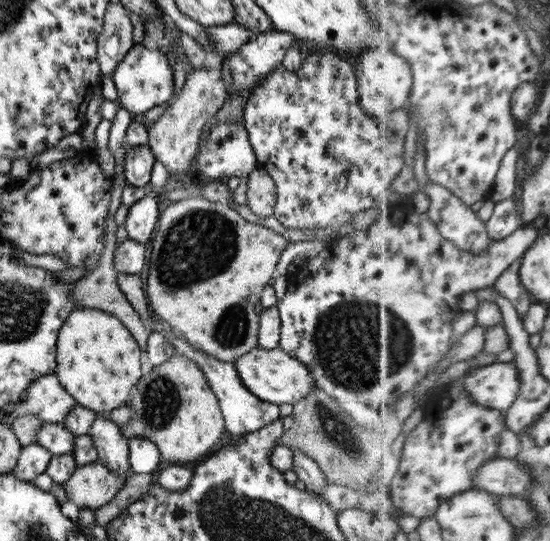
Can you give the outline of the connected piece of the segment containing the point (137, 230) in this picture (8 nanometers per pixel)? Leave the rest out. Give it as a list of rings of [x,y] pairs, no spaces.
[[[148,193],[128,210],[125,226],[128,238],[145,244],[152,238],[160,217],[159,193]]]

